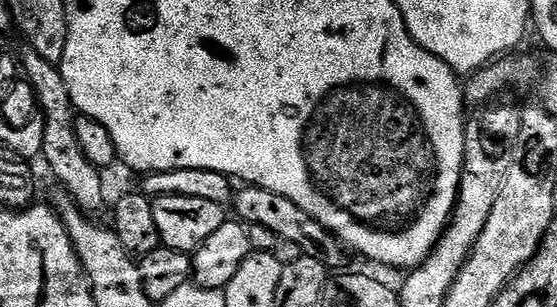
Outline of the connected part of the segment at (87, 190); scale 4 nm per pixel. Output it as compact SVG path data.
M26 46L23 47L23 52L20 52L20 72L36 94L40 119L44 122L41 159L46 160L51 174L62 183L61 191L65 195L73 198L83 212L98 214L106 204L106 188L102 185L103 173L96 166L92 166L88 158L84 158L84 150L80 150L80 142L76 142L76 109L72 94L68 94L68 82L64 82L61 67L47 62L42 55L36 54L36 50Z

